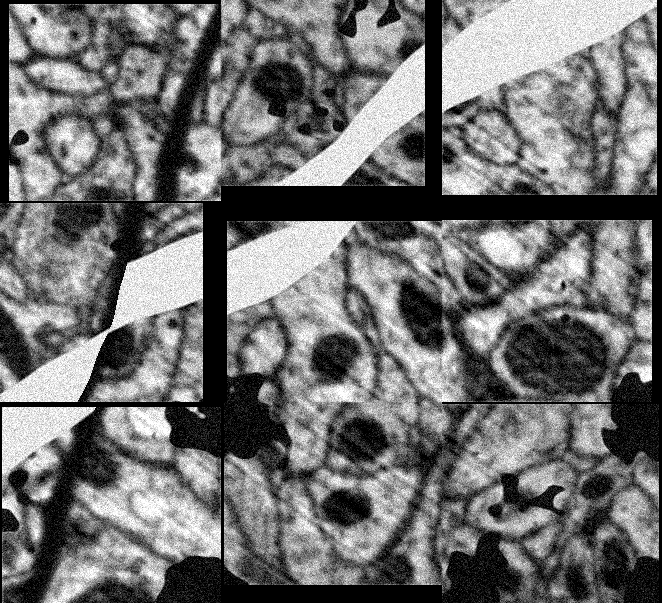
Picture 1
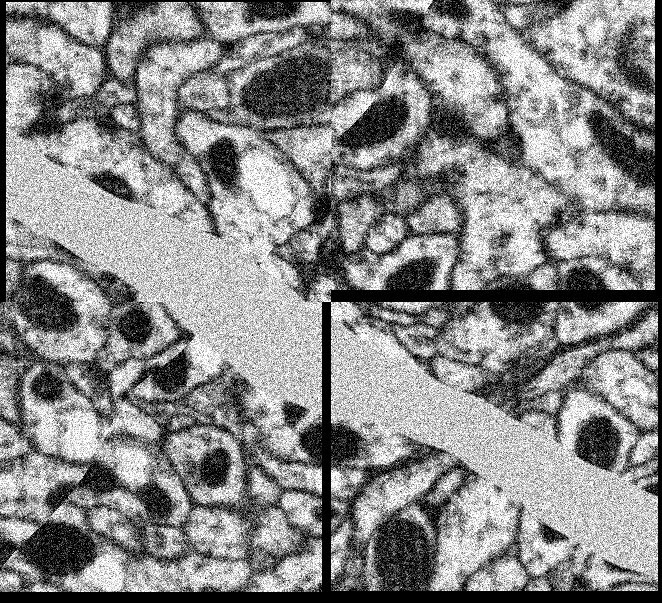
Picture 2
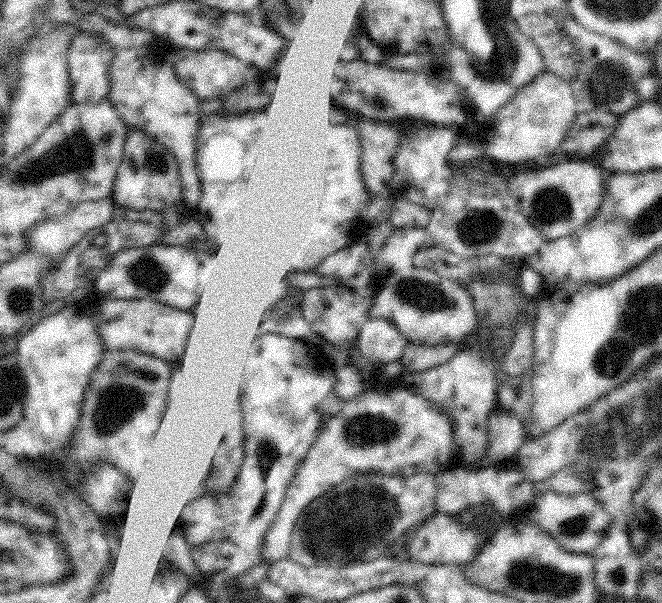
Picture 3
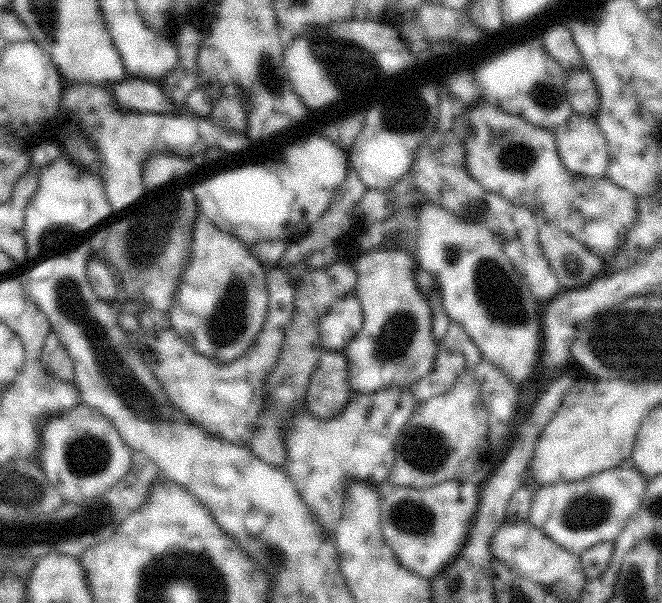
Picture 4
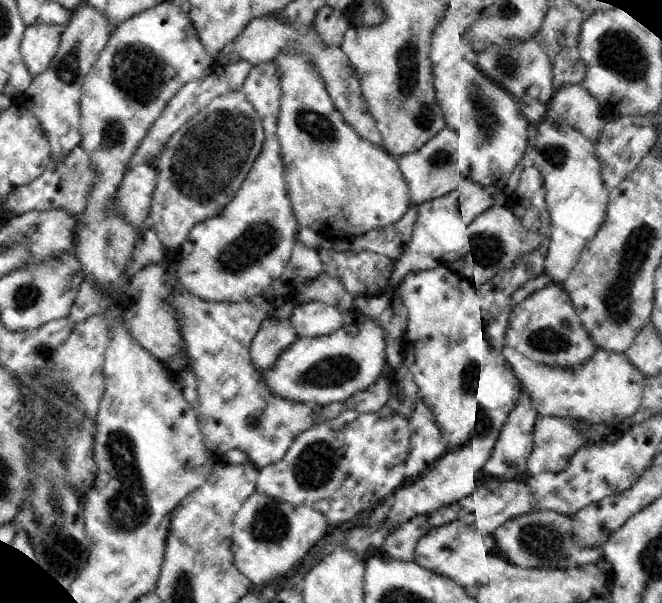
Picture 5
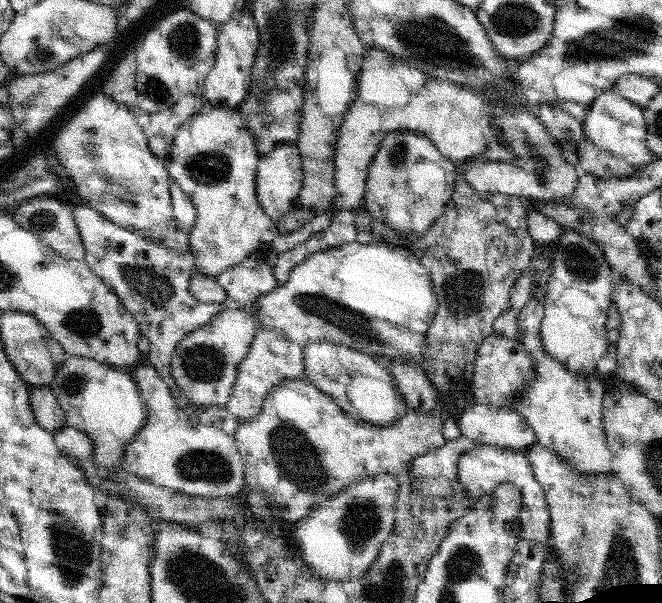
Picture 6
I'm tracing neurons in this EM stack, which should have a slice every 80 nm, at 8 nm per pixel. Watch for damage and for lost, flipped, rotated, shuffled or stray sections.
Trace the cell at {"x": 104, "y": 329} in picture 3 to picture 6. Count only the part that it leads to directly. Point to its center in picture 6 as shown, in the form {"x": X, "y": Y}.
{"x": 275, "y": 357}

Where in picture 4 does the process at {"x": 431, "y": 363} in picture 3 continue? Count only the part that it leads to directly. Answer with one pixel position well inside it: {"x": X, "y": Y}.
{"x": 326, "y": 394}

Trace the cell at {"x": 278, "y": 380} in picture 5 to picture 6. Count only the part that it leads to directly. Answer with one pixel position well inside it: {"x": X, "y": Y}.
{"x": 215, "y": 160}

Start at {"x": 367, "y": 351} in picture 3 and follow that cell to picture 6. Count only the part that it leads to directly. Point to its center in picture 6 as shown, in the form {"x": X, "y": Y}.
{"x": 280, "y": 180}

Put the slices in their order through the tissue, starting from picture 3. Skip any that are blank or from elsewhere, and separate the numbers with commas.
3, 5, 2, 4, 1, 6

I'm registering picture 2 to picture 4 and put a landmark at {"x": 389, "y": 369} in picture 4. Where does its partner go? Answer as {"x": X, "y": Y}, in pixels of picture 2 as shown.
{"x": 432, "y": 281}

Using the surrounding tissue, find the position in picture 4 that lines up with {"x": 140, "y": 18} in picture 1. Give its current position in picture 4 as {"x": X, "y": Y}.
{"x": 238, "y": 49}

